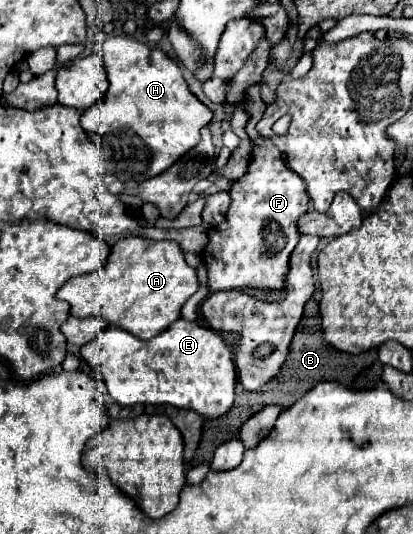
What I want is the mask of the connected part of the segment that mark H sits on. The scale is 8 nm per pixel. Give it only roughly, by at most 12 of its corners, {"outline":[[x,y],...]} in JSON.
{"outline":[[104,42],[110,88],[82,112],[106,172],[158,176],[212,112],[180,66]]}

